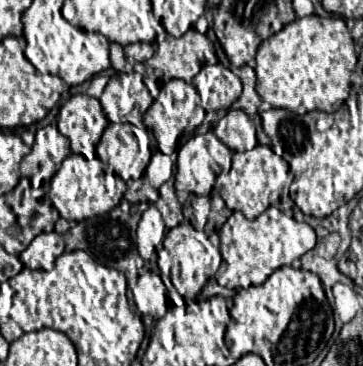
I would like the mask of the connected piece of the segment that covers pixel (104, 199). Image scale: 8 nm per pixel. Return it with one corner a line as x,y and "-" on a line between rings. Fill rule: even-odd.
96,154
97,161
88,161
83,155
69,155
65,159
65,163
61,165
61,169
53,175
51,179
51,189
49,189
49,199
53,203
53,207
61,213
63,219
67,221
81,221
81,219
89,219
95,215
103,215
107,211
111,211
115,205
118,205
127,190
126,183
111,171
105,171
103,163
99,161

